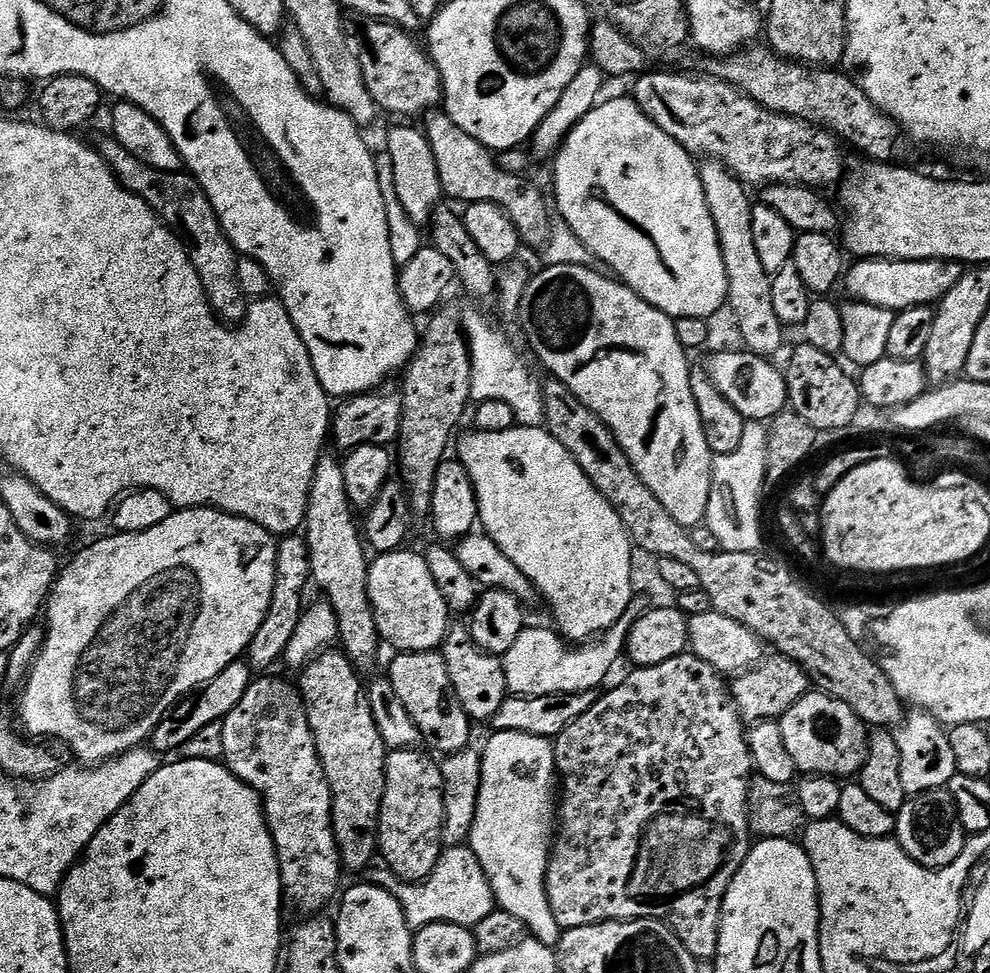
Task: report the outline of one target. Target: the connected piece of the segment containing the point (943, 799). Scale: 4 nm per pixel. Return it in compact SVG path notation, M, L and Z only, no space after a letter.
M947 788L909 796L902 810L896 813L894 839L905 854L924 868L945 868L959 858L966 843L966 833L958 806Z

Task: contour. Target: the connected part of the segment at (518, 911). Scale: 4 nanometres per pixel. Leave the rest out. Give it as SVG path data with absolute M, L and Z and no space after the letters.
M492 732L480 758L480 789L476 817L472 823L470 847L482 862L486 878L496 896L499 911L514 914L538 942L555 949L562 929L554 922L550 898L546 898L546 870L552 854L554 825L558 820L558 773L556 750L547 736L521 732Z

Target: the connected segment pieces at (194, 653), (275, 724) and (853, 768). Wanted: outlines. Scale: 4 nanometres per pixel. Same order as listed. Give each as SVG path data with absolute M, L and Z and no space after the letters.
M182 508L173 511L166 522L150 530L116 532L111 535L82 549L65 568L63 565L62 571L57 575L46 605L48 624L46 623L44 645L40 648L40 654L33 662L28 679L24 681L19 693L18 720L23 731L32 738L51 738L67 744L69 753L75 759L77 756L79 763L84 766L103 764L105 760L112 760L121 752L141 747L151 737L153 730L171 713L168 711L179 702L180 696L203 689L205 684L218 678L218 674L222 674L226 666L241 659L247 653L254 634L258 634L258 626L262 626L266 610L270 610L276 577L277 537L246 518L231 516L219 508Z
M264 674L253 679L242 702L238 702L238 706L234 706L234 710L230 710L222 722L223 763L239 780L256 791L264 805L264 819L268 821L280 863L283 899L287 903L289 900L298 911L304 912L300 914L320 914L332 899L337 899L336 891L340 888L342 873L340 851L332 829L332 791L320 761L314 734L310 730L299 687L293 681L291 684L288 680L279 680L272 675Z
M809 691L808 695L803 696L786 715L779 717L778 723L782 730L782 738L786 738L786 750L790 750L790 758L794 758L796 767L801 773L813 776L852 778L859 773L860 767L866 762L869 725L860 720L858 714L854 714L854 710L850 710L846 702L835 700L827 692Z

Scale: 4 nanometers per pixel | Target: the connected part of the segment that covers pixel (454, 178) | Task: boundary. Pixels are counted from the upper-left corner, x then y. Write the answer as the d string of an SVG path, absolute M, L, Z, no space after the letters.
M443 110L427 113L422 131L434 150L434 162L438 162L438 178L447 199L464 200L465 205L486 202L497 204L520 231L520 243L537 250L543 249L551 234L553 221L548 221L548 208L544 196L527 180L527 175L507 172L499 166L497 157L483 148L466 130L462 130Z

